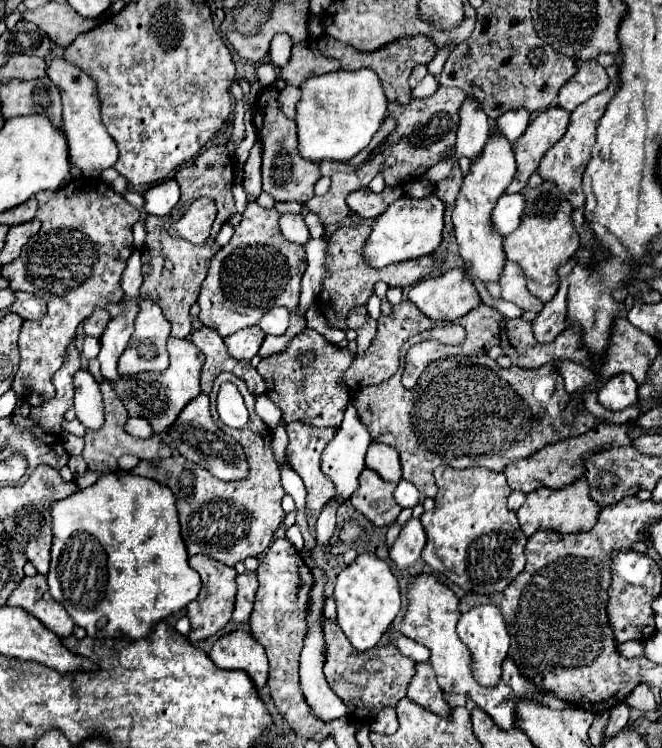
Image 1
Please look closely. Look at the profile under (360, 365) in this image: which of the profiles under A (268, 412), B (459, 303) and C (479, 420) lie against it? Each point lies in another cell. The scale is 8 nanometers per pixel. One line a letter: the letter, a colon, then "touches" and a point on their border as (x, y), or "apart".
A: apart
B: touches (415, 305)
C: touches (374, 384)

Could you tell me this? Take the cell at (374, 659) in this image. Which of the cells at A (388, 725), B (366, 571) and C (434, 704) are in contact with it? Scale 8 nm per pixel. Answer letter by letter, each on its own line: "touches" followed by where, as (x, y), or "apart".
A: touches (380, 711)
B: touches (350, 641)
C: touches (410, 680)

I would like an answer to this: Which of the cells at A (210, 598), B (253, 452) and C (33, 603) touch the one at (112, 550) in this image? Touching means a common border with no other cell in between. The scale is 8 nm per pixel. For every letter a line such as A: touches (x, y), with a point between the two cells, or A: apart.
A: touches (200, 579)
B: touches (175, 504)
C: touches (59, 601)

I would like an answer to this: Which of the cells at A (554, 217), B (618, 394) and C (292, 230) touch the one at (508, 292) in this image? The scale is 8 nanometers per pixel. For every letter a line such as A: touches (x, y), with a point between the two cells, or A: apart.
A: touches (525, 280)
B: apart
C: apart

